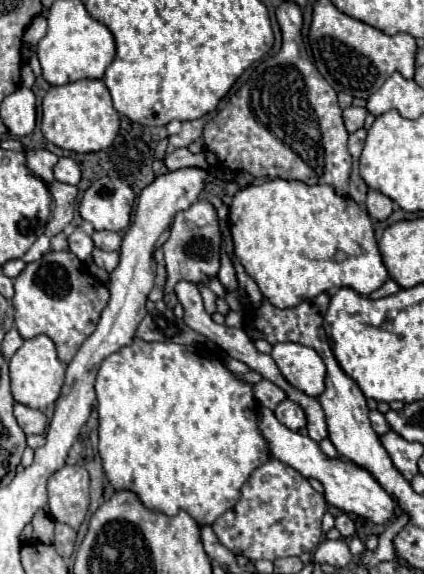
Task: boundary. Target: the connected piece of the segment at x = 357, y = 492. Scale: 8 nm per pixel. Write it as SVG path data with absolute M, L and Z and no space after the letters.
M267 408L259 410L259 428L267 440L267 446L269 446L269 452L273 458L289 464L291 468L301 472L305 478L315 478L323 484L327 504L333 504L349 514L363 516L365 520L371 520L373 524L379 524L379 526L393 520L395 506L397 506L395 498L367 470L361 470L361 468L357 468L351 462L345 462L341 458L327 458L321 452L317 442L313 442L309 436L297 434L297 432L289 430L287 426L283 426L275 418L275 414Z

